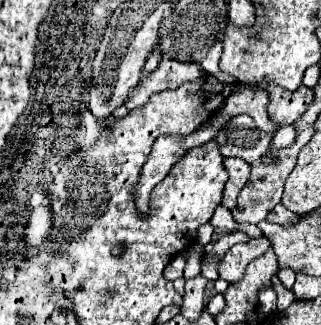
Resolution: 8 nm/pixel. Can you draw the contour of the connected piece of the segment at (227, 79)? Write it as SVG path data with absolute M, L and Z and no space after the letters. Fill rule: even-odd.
M216 42L212 48L210 48L210 52L206 54L206 58L200 62L200 68L204 70L204 72L210 72L210 74L214 74L218 80L224 82L225 84L232 84L236 82L235 78L224 74L220 68L218 68L218 60L220 60L220 52L222 52L222 44L220 42Z

